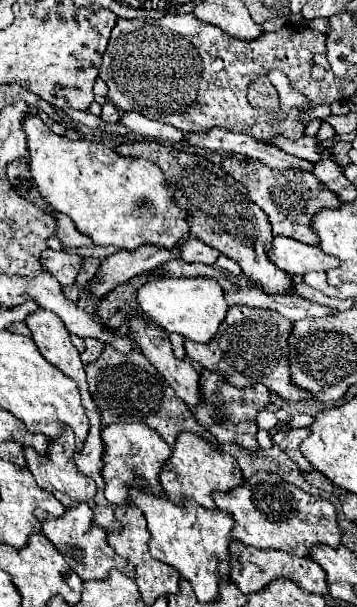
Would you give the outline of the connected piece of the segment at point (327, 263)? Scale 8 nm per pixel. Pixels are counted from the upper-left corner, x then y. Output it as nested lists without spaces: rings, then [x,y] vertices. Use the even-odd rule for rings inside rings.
[[[274,236],[268,258],[290,276],[304,276],[312,270],[330,270],[338,268],[340,264],[336,258],[324,254],[318,246],[308,246],[284,236]]]

